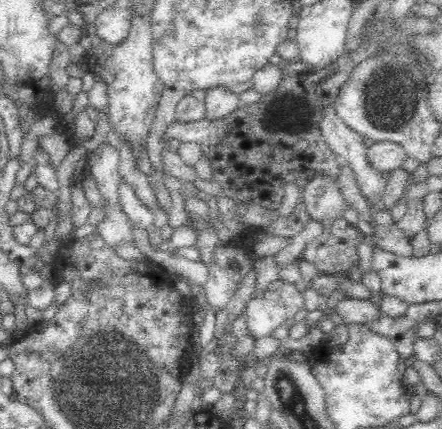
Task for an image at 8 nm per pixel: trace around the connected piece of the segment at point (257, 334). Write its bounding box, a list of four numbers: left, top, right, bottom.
[244,281,305,340]

